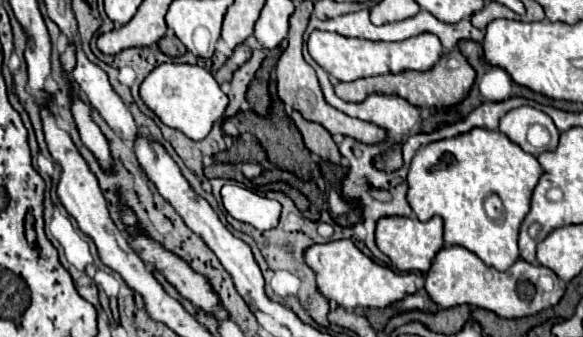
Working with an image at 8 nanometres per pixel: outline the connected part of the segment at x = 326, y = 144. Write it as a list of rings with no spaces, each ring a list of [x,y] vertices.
[[[292,112],[290,116],[296,124],[296,128],[300,130],[302,138],[304,138],[304,144],[310,152],[314,152],[316,156],[320,156],[322,160],[330,160],[334,164],[340,162],[340,152],[338,152],[338,146],[334,142],[334,138],[316,122],[310,122],[310,120],[304,120],[298,112]]]

